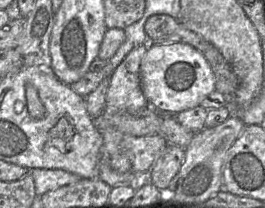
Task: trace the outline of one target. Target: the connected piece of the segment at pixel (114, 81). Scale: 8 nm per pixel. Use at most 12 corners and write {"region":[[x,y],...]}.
{"region":[[147,49],[117,66],[105,112],[137,114],[148,104],[140,83]]}

